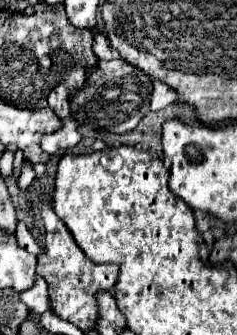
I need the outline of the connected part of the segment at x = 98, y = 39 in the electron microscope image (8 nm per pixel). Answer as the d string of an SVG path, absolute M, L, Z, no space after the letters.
M98 33L94 37L94 53L98 55L98 59L112 59L114 57L114 51L110 49L108 37L104 33Z

